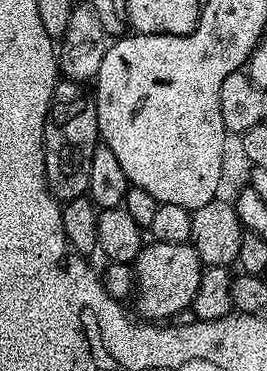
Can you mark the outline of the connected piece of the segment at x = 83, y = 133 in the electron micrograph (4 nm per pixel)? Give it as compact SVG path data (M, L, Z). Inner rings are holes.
M60 80L52 93L48 115L44 121L44 179L48 191L63 204L75 198L85 197L90 184L90 160L94 148L100 142L96 100L79 82Z

